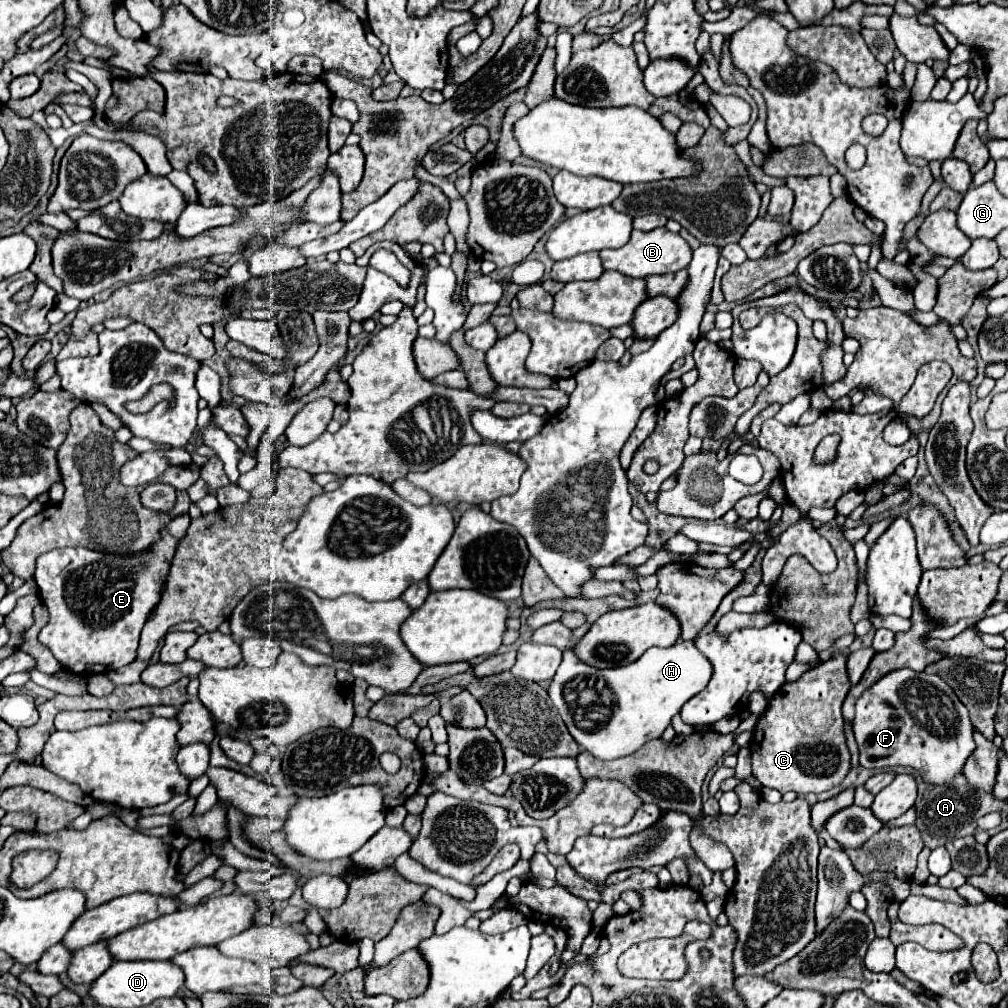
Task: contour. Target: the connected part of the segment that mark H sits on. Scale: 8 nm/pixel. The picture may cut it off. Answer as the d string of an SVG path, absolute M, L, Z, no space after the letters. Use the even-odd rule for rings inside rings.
M678 640L668 648L650 648L636 662L610 670L592 668L580 662L570 650L564 650L564 660L552 678L548 694L580 748L602 760L616 760L636 752L644 742L660 738L670 726L672 716L678 714L692 696L706 688L710 676L710 660L698 652L694 642L684 640ZM576 682L580 684L578 698L568 700L566 696L576 688ZM596 704L610 710L606 710L606 714L596 712L596 716L588 716L592 714L588 708Z

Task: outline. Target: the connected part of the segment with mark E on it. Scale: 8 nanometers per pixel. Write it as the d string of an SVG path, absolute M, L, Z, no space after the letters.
M188 512L176 516L168 522L164 532L160 532L158 544L152 544L148 552L142 554L104 554L88 548L60 548L48 554L42 554L36 562L34 580L38 584L42 602L50 610L50 622L40 632L40 642L52 650L62 668L88 676L88 674L104 674L122 666L128 666L136 660L140 630L148 618L148 614L158 606L162 596L162 584L168 578L170 562L176 552L176 544L186 536L190 524Z

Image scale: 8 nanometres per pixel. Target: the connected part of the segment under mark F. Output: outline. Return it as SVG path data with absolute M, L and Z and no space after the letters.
M910 668L894 670L870 686L856 702L854 736L860 750L860 764L864 768L892 768L892 766L912 766L930 784L948 784L958 772L966 758L974 752L972 722L968 718L966 706L958 700L954 690L936 674L914 672Z

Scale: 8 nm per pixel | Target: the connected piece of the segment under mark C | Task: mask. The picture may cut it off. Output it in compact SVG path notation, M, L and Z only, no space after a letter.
M836 652L832 654L830 660L806 672L798 680L784 682L768 702L768 708L758 716L758 724L750 740L750 754L752 754L752 776L762 786L774 788L780 794L796 792L798 796L804 796L808 792L830 790L844 780L844 776L850 770L850 750L846 744L844 720L842 720L842 702L850 690L846 660L848 656L844 652Z

